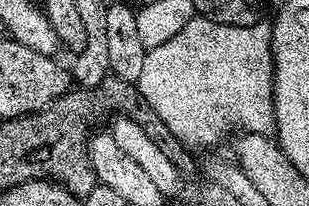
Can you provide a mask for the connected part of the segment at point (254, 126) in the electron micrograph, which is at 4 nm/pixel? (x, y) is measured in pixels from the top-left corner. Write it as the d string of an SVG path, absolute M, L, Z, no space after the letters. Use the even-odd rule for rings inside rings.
M193 18L180 33L165 41L164 45L147 50L144 57L144 66L140 69L140 77L137 87L144 101L148 103L160 115L164 124L176 135L176 137L190 149L195 147L214 147L233 127L242 133L252 135L270 135L274 131L274 58L270 48L270 27L265 22L257 23L251 27L237 27L236 25L216 25L216 21Z

